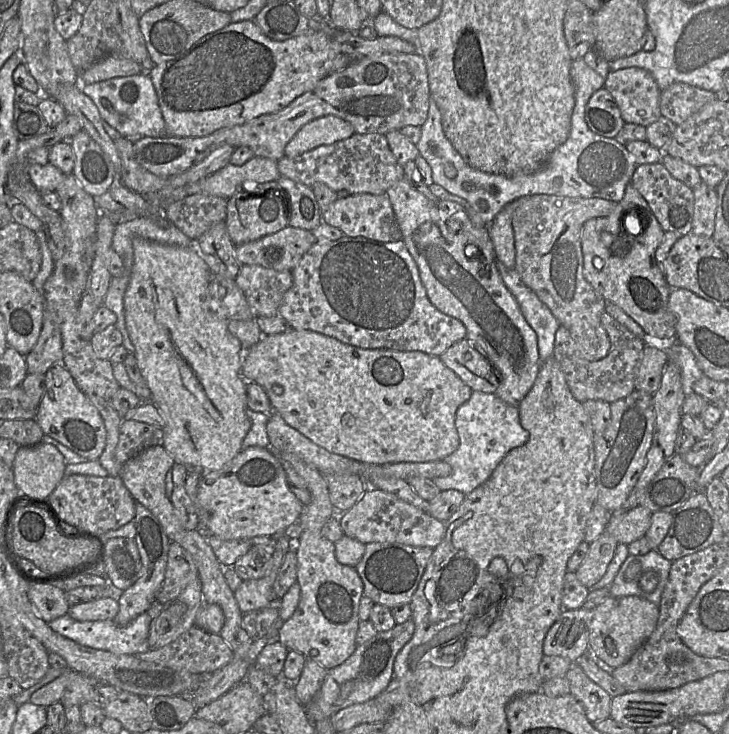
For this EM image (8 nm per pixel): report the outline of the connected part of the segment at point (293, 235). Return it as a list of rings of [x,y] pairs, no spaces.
[[[288,225],[258,240],[236,245],[235,255],[242,265],[292,271],[316,241],[312,231]]]

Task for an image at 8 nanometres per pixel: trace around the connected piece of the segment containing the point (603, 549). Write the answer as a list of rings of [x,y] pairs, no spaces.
[[[606,530],[590,543],[588,553],[576,571],[578,580],[589,590],[604,576],[618,542]]]

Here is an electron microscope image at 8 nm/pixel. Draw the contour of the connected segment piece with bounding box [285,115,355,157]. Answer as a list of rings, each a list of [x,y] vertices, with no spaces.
[[[327,115],[305,124],[285,147],[286,157],[295,157],[319,146],[347,139],[355,133],[353,126],[334,115]]]

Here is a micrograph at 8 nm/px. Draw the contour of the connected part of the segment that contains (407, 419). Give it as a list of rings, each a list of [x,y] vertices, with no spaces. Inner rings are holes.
[[[291,329],[284,333],[264,335],[247,350],[242,376],[247,382],[256,383],[266,391],[274,412],[280,414],[284,421],[295,428],[312,442],[327,451],[348,457],[366,464],[390,464],[400,462],[431,462],[443,460],[454,452],[459,444],[455,428],[457,409],[471,396],[472,390],[451,369],[443,364],[439,356],[421,351],[396,351],[392,349],[364,349],[340,342],[339,340],[310,330]]]

